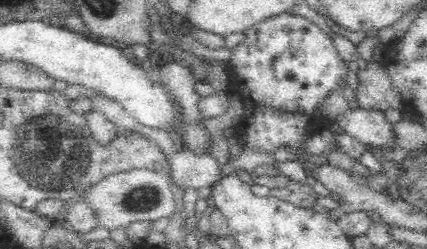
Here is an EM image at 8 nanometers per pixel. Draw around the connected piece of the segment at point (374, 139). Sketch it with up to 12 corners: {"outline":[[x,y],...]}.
{"outline":[[358,107],[336,120],[362,143],[394,149],[394,124],[376,109]]}

